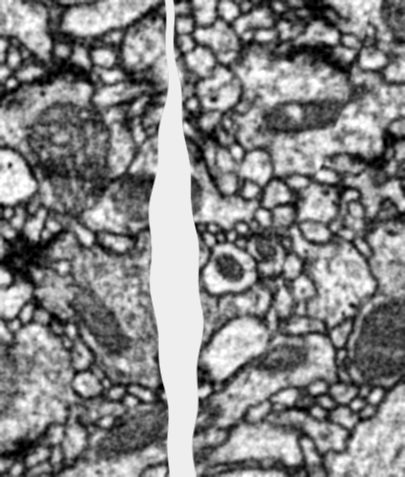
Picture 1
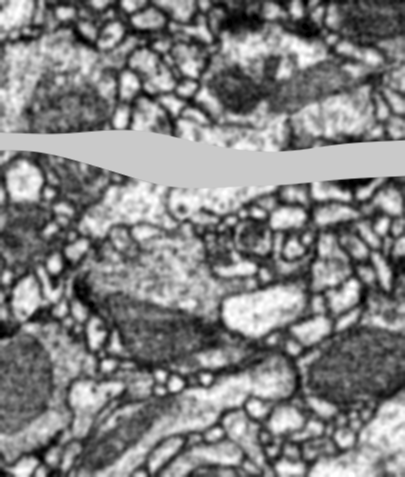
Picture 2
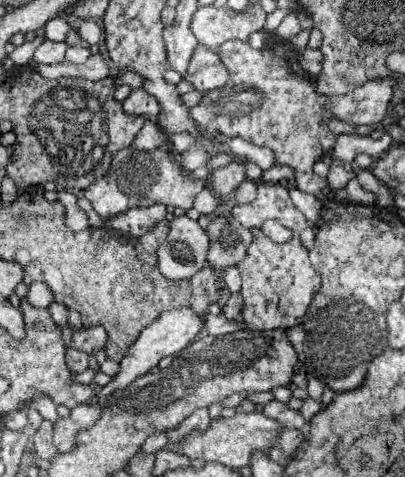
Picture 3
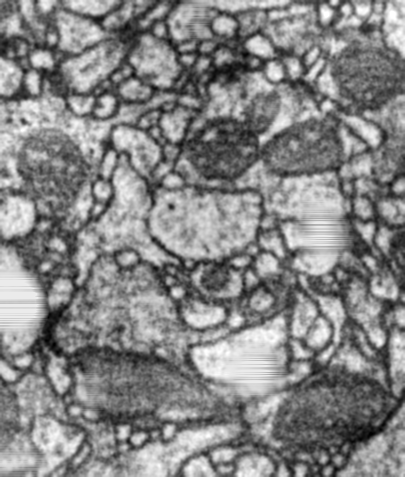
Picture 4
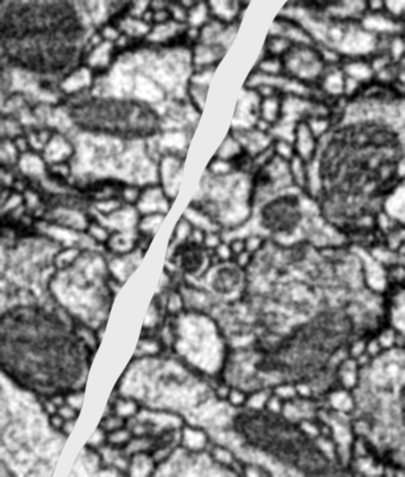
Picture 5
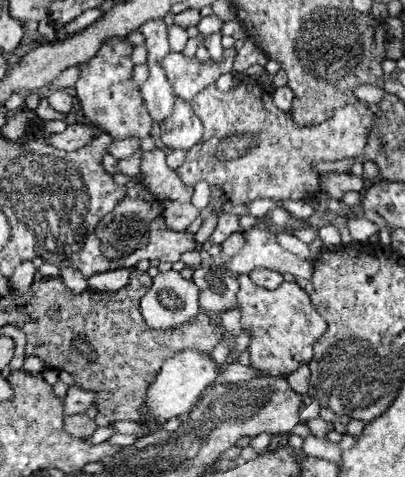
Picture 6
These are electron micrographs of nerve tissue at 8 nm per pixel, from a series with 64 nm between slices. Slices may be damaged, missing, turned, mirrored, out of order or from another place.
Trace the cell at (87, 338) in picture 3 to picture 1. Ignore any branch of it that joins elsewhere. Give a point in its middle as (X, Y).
(83, 356)

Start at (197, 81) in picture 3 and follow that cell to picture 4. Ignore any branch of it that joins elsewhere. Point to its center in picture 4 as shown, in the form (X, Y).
(175, 124)

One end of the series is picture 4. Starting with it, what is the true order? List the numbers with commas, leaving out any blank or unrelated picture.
4, 2, 5, 1, 6, 3

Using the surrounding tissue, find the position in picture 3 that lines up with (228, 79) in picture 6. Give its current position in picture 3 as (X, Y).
(260, 34)

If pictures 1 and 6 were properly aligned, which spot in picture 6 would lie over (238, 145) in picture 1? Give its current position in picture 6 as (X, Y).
(200, 181)

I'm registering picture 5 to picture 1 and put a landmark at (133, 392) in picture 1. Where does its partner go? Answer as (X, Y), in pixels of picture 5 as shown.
(276, 397)

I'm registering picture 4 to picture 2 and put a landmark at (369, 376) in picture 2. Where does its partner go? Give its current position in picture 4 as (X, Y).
(338, 420)

